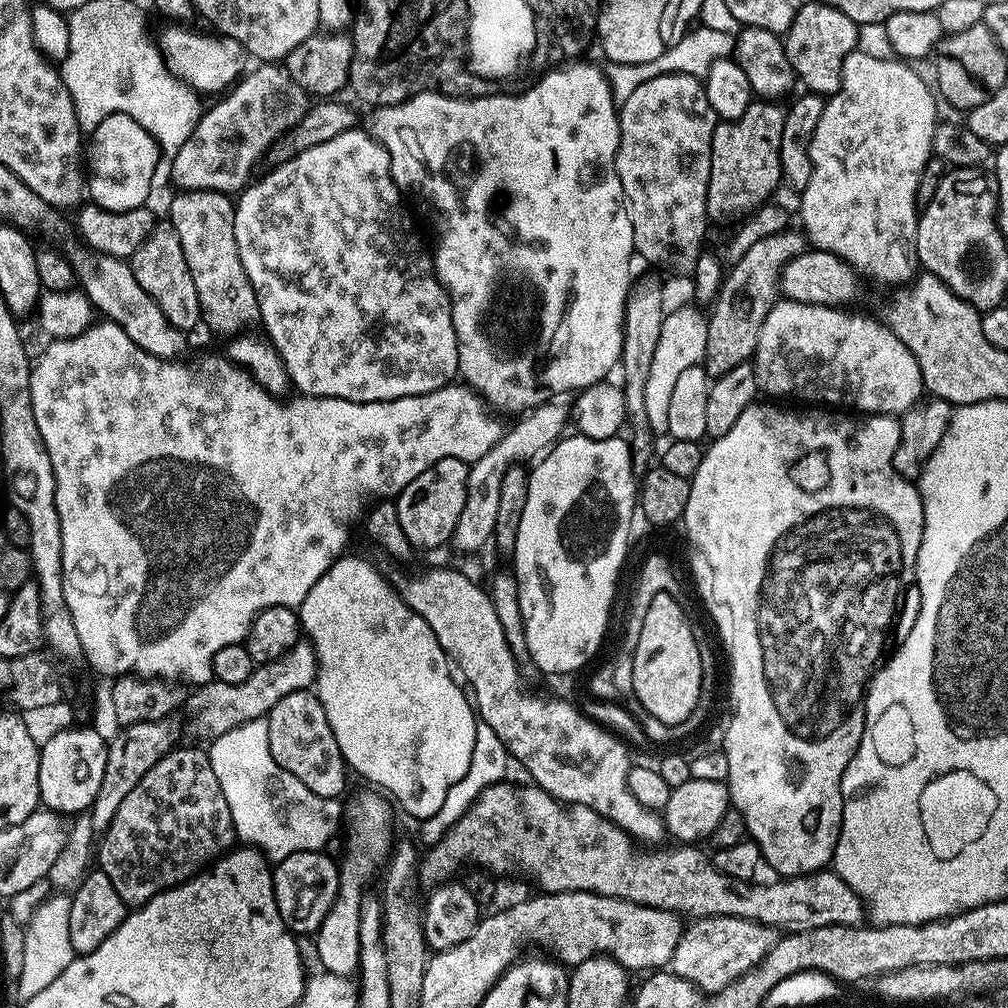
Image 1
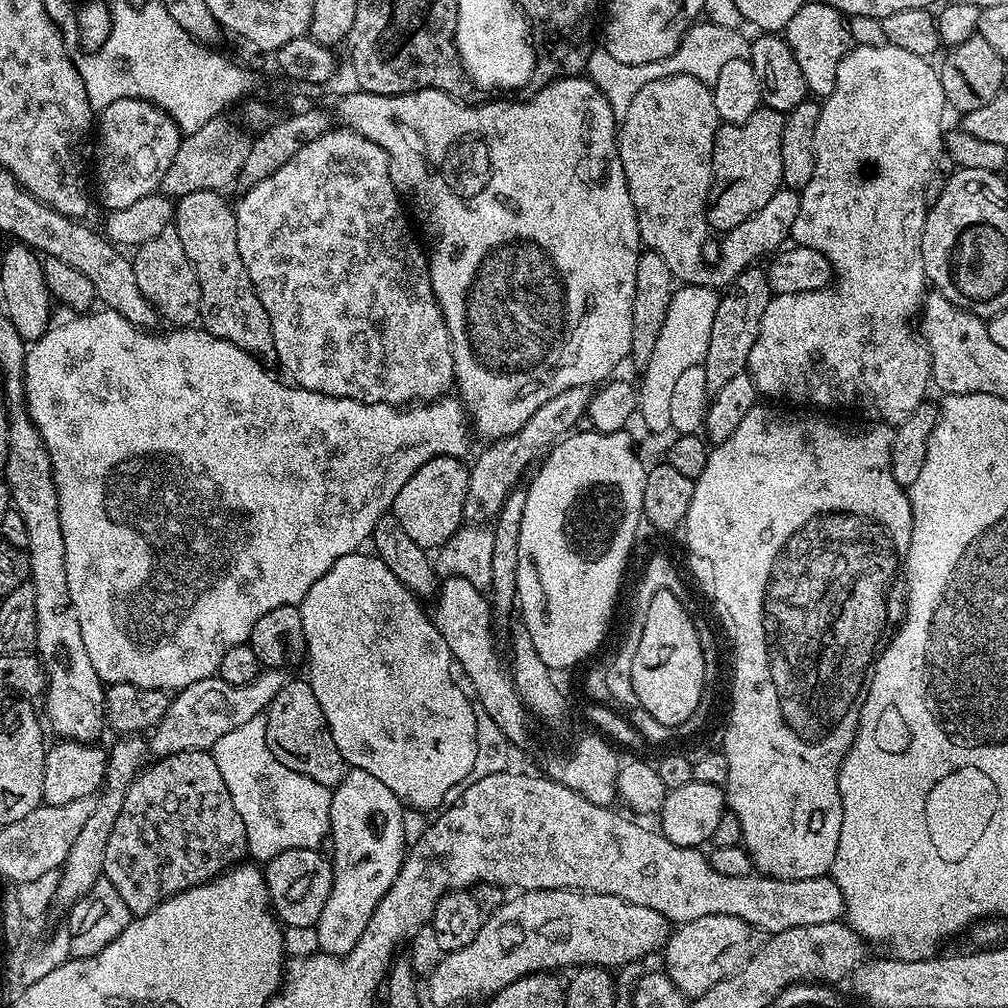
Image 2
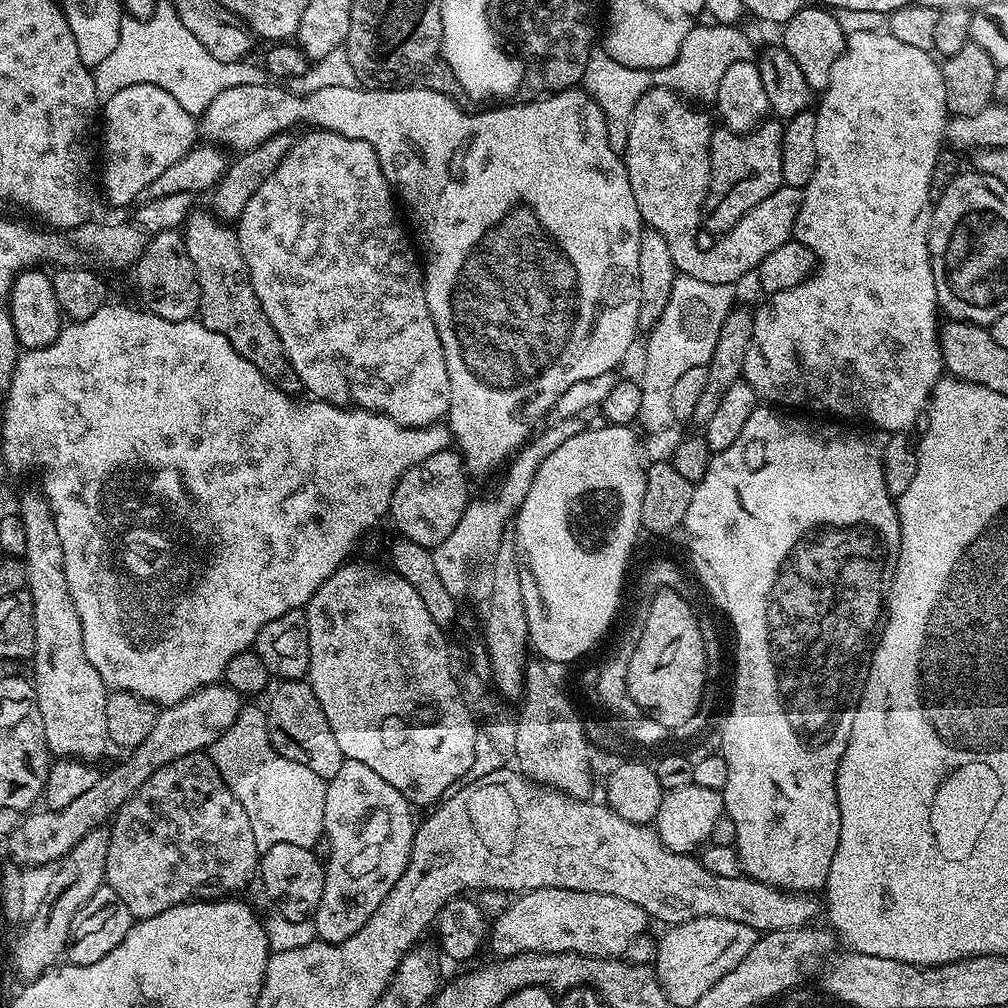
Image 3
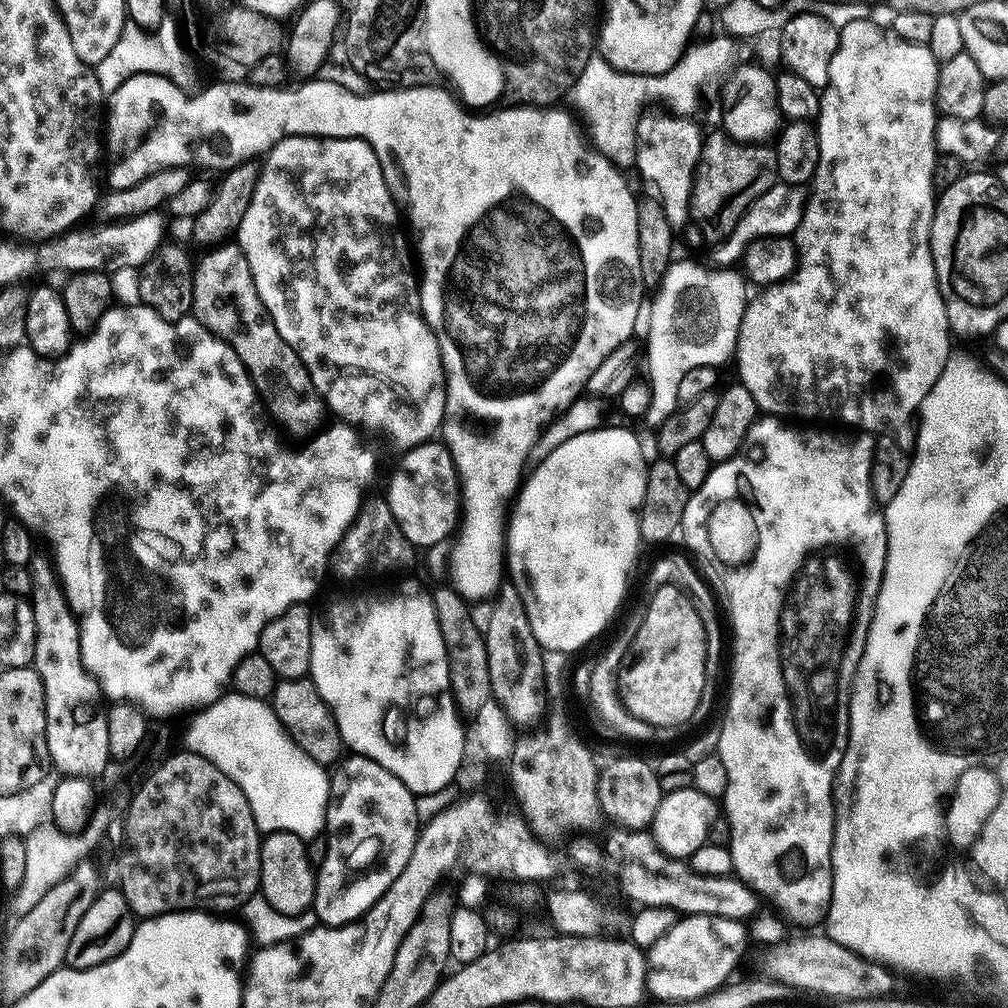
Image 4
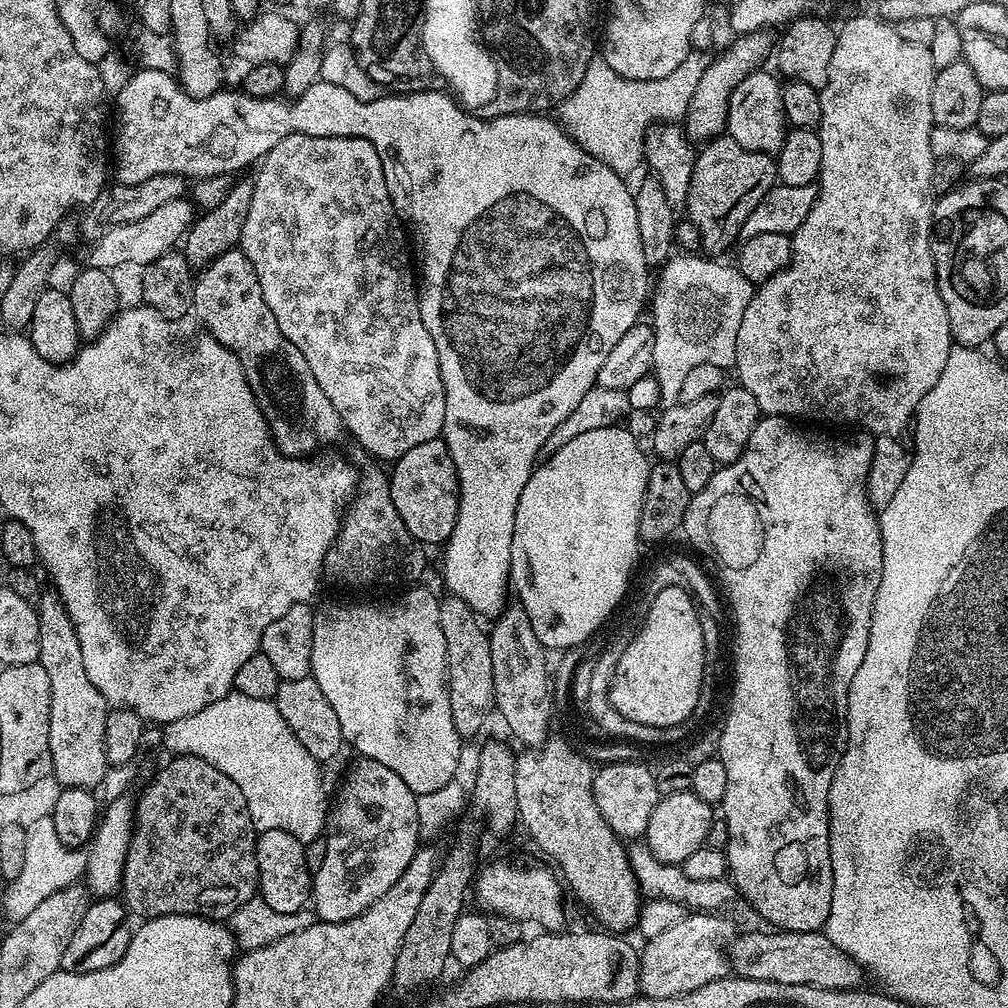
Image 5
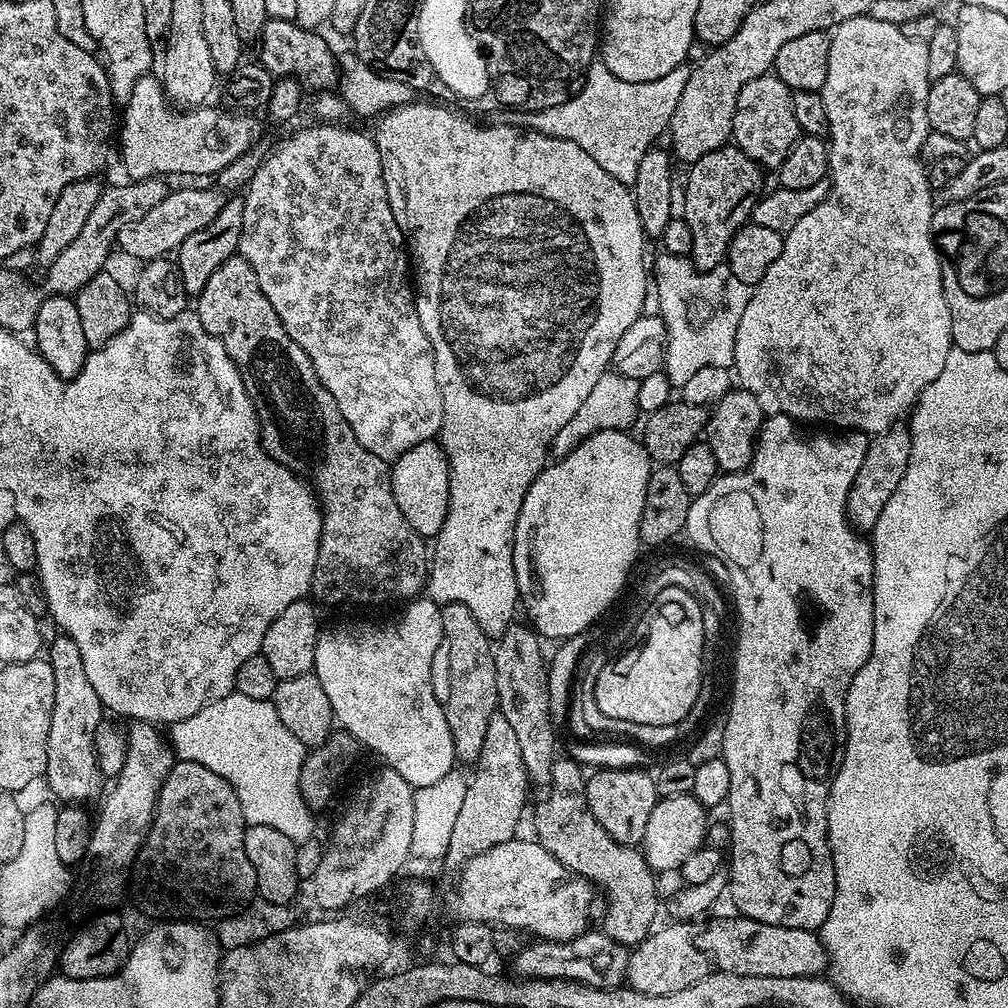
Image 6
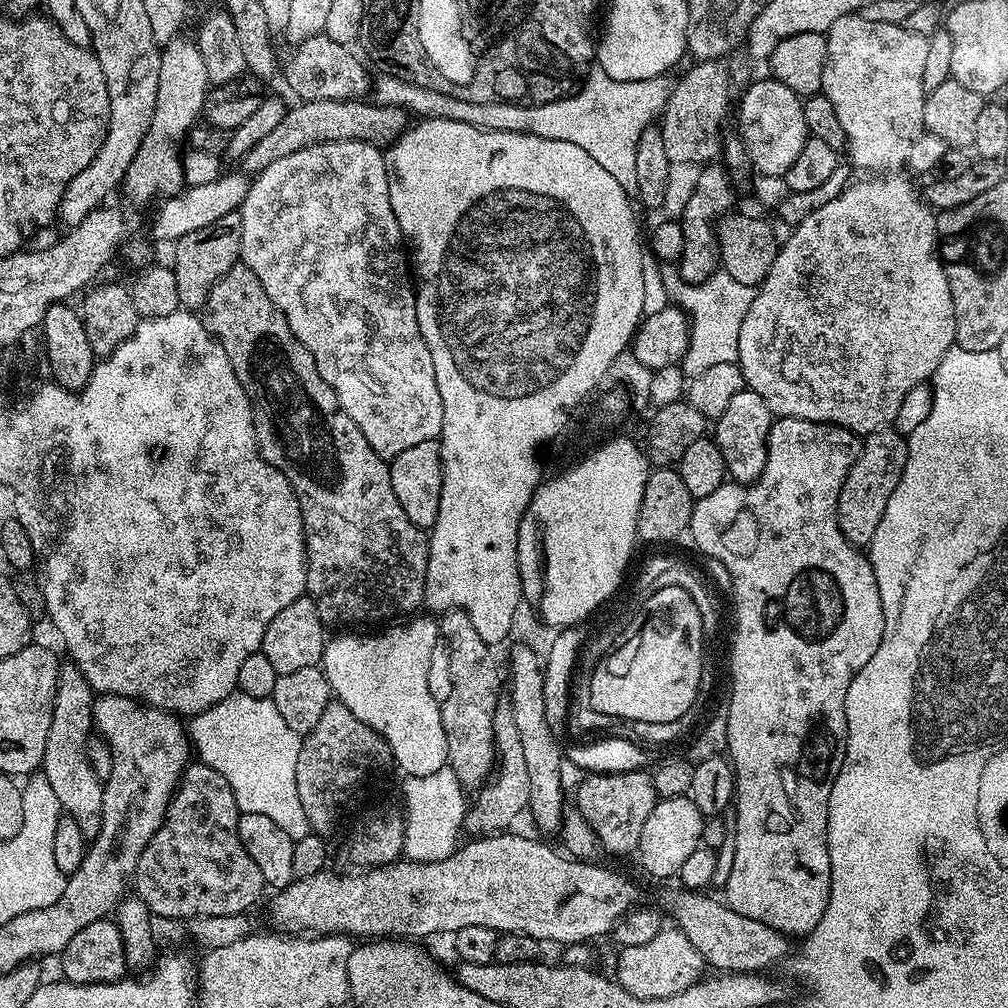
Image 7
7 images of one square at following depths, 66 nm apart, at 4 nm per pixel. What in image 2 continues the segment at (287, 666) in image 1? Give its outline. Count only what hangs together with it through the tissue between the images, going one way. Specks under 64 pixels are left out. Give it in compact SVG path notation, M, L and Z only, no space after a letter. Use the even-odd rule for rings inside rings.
M269 668L261 671L252 684L246 686L230 686L230 682L220 679L219 675L202 678L202 682L194 682L190 686L181 688L168 701L166 714L151 729L147 737L148 751L153 757L159 758L198 750L210 750L230 730L238 730L250 718L261 715L267 709L269 702L282 690L282 686L290 679L287 671Z

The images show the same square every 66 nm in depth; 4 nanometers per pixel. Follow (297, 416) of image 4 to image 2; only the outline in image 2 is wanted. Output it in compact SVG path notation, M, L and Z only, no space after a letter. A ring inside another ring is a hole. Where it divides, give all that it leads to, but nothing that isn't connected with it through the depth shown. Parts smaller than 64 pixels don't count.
M194 190L174 204L174 227L186 250L186 258L196 267L200 287L200 320L203 331L234 342L257 358L275 357L270 318L250 282L250 274L238 254L236 213L220 192Z

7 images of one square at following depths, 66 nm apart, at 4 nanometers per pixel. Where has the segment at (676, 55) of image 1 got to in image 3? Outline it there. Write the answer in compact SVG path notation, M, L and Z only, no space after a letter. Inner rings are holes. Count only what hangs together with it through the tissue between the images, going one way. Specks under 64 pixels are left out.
M715 22L707 23L704 25L701 23L690 30L690 34L682 42L678 58L674 58L674 62L670 62L664 68L650 69L622 66L622 62L614 62L614 58L610 58L608 52L593 50L586 62L586 74L582 81L582 87L589 96L594 98L594 102L598 102L598 106L604 115L604 120L608 124L608 140L612 143L613 148L617 150L623 149L628 137L628 129L632 123L634 106L638 102L638 98L642 98L642 94L646 94L651 88L670 88L681 94L693 92L698 99L712 102L715 101L718 94L718 82L722 82L722 74L726 74L726 70L730 70L730 66L734 66L734 62L746 62L753 59L752 44L748 41L746 33L739 32L741 30L739 27L730 24L717 24Z

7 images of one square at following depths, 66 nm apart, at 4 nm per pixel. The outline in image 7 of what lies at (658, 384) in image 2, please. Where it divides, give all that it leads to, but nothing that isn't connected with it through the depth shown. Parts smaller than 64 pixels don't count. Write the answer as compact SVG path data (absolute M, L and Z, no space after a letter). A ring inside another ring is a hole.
M674 264L663 265L660 273L669 301L675 307L683 309L689 318L689 343L680 363L685 377L702 374L719 363L735 363L742 318L750 310L750 305L756 297L756 288L743 286L742 282L735 281L723 270L718 270L706 282L698 284L686 282L679 267Z

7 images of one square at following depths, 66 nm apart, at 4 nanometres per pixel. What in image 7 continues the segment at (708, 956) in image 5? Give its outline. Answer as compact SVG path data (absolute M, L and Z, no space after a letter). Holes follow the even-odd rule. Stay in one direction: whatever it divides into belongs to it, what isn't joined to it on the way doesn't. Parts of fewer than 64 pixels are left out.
M675 926L665 927L642 946L621 947L618 953L620 957L616 960L615 979L627 992L643 1000L670 998L674 994L682 994L682 990L697 984L706 972L702 954L694 950L688 935Z

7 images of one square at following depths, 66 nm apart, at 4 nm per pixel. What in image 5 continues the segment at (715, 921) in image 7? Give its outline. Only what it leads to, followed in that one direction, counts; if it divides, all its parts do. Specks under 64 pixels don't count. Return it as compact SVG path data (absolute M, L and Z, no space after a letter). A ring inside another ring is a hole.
M764 930L768 932L744 932L727 945L726 955L731 971L737 976L758 978L762 982L786 982L787 984L813 984L830 990L856 988L859 985L862 969L851 960L823 931L785 932L783 930Z

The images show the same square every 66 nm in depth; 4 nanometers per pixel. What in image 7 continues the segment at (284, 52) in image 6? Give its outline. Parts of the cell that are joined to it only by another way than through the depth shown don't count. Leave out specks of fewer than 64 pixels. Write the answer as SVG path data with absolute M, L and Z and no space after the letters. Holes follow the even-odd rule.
M321 34L299 41L295 48L284 76L289 88L298 96L296 98L299 101L355 100L369 91L369 65L359 55L356 57L350 52L352 50L345 45L331 41L330 38Z

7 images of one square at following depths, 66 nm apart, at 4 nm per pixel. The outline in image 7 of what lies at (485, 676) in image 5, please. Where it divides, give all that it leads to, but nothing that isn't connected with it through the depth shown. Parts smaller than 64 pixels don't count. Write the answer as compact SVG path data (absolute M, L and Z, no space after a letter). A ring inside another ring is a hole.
M459 610L443 613L438 623L442 652L448 655L448 680L452 683L448 697L440 704L442 730L446 730L447 767L454 770L461 788L479 790L493 775L496 763L494 710L502 696L502 668L496 665L486 637L478 634L466 613Z

